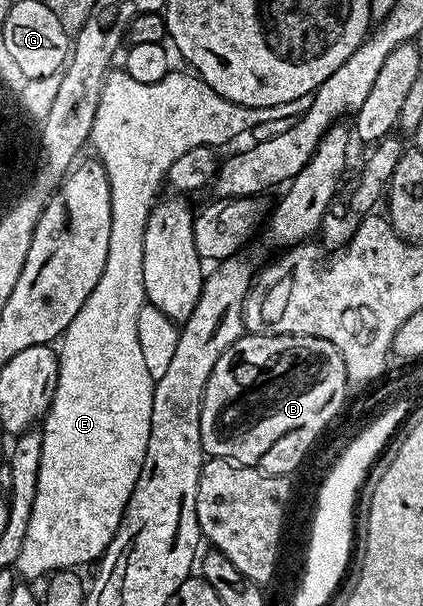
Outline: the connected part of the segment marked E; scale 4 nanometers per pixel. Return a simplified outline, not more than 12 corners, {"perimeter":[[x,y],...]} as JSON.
{"perimeter":[[172,69],[103,78],[101,281],[57,340],[18,574],[94,564],[143,468],[137,342],[167,171],[294,120]]}

